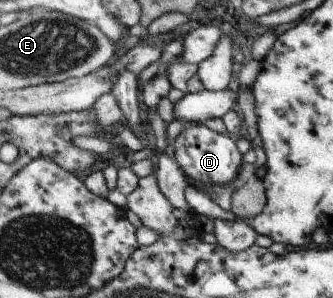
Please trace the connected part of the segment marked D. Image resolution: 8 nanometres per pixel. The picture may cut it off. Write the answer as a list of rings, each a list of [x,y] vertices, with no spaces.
[[[192,123],[176,138],[174,158],[183,170],[185,178],[195,183],[208,185],[224,185],[236,178],[240,167],[246,163],[243,154],[236,146],[236,137],[210,130],[204,124]]]

